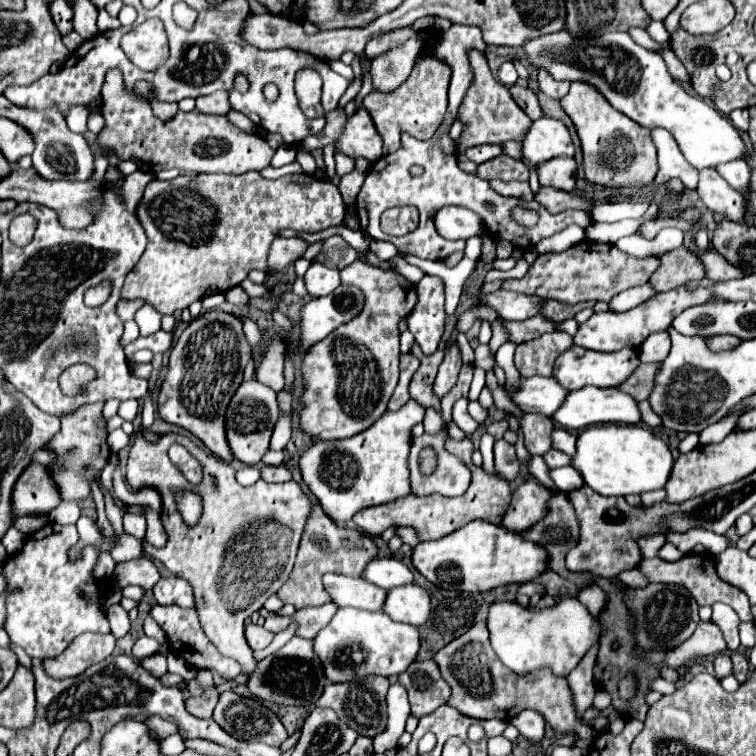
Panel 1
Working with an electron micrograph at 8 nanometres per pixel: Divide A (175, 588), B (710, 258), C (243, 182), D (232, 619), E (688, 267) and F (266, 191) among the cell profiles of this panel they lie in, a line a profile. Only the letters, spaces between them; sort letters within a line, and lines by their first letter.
A
B
C F
D
E

